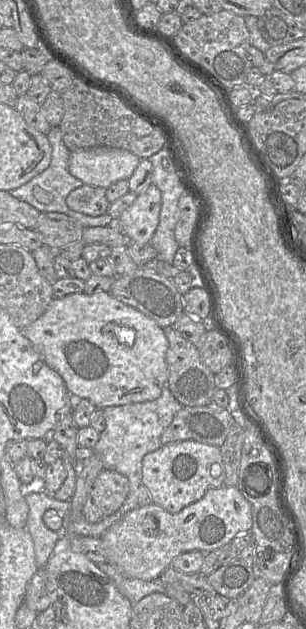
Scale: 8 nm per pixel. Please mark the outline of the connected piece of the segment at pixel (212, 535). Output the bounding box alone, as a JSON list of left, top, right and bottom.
[100,487,252,581]

